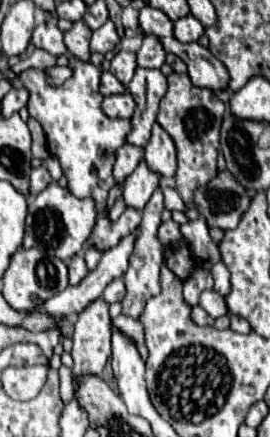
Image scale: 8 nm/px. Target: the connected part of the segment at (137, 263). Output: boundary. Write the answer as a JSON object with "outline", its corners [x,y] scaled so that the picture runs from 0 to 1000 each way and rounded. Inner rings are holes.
{"outline":[[[581,432],[530,478],[530,506],[515,519],[515,542],[500,551],[500,574],[478,593],[478,616],[456,634],[463,652],[470,652],[470,675],[456,684],[456,721],[493,725],[493,730],[515,730],[515,716],[530,716],[530,698],[559,680],[589,675],[589,661],[596,661],[589,620],[604,606],[604,579],[596,579],[596,556],[581,547],[581,519],[596,510],[596,483],[604,483],[604,442],[596,442],[596,432]]]}

